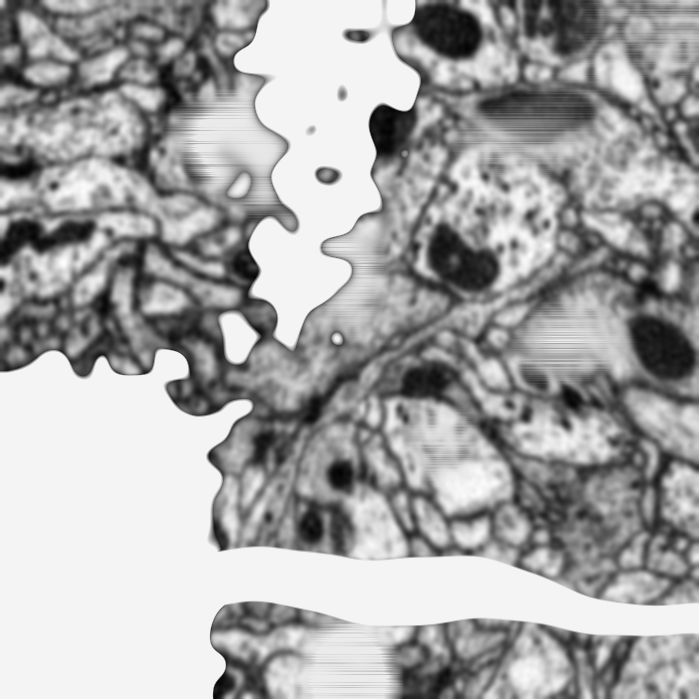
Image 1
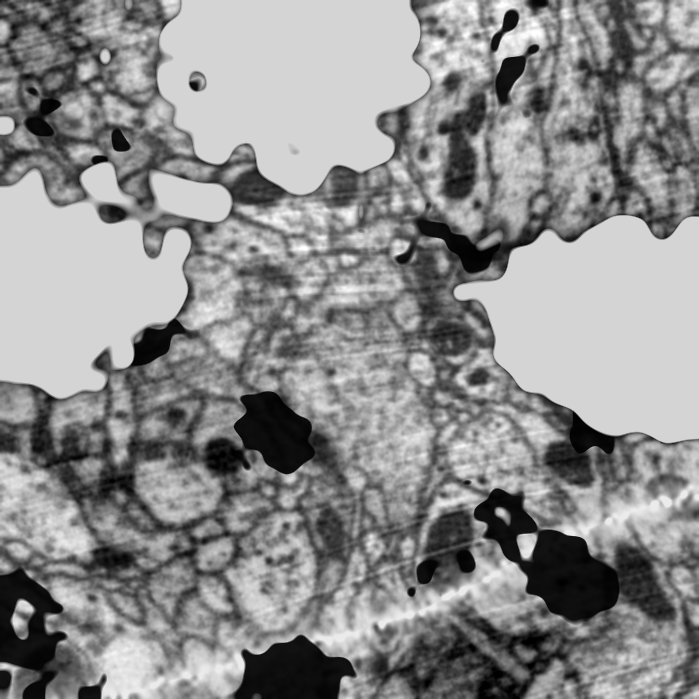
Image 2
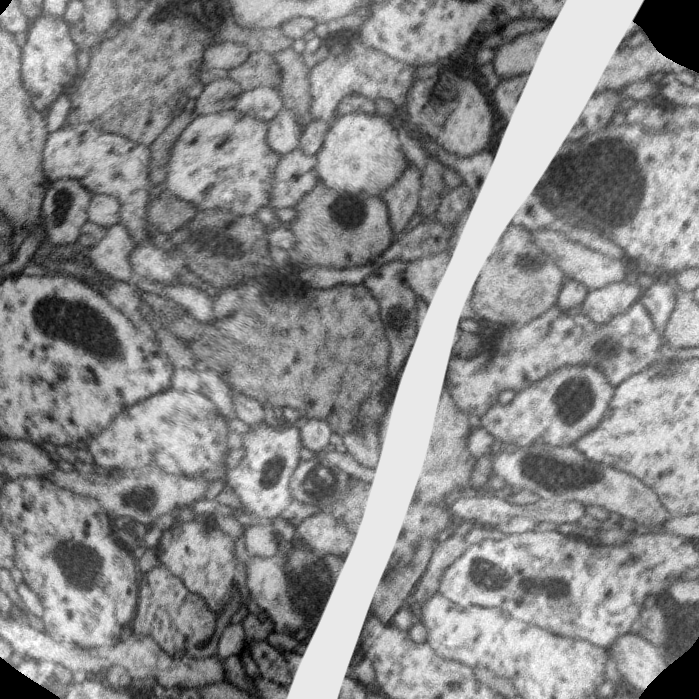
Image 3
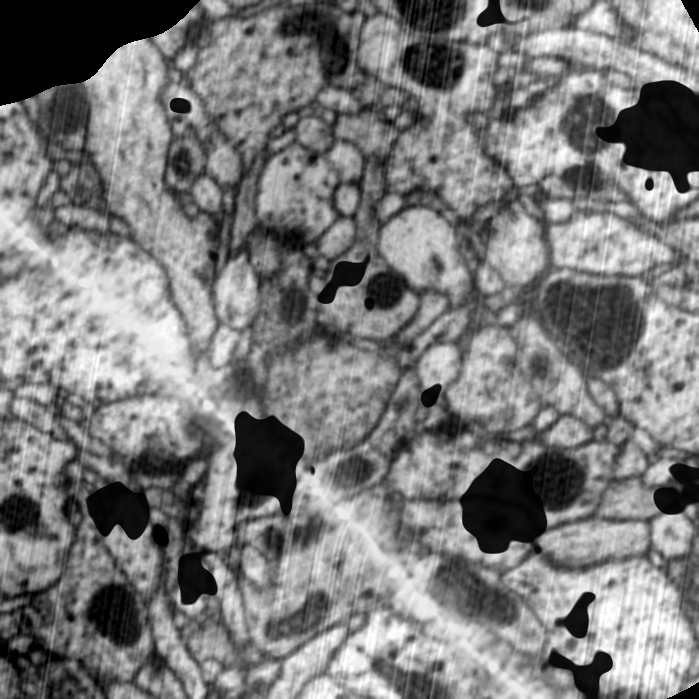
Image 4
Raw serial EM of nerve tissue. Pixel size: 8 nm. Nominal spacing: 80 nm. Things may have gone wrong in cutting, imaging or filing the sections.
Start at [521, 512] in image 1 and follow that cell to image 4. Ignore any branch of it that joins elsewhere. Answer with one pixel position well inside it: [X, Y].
[311, 133]

